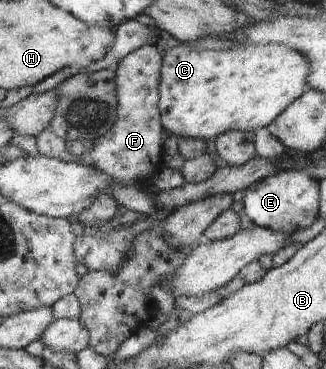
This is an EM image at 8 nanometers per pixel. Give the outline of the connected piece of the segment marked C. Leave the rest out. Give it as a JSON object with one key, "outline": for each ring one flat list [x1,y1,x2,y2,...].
{"outline":[[266,43,245,47,231,46,228,49,197,49,193,45,173,45,162,51,159,71,158,102,159,119,163,134,172,133,176,139,199,139,214,142,225,131,253,132,267,127,292,101,309,90,307,85,307,61,295,49,285,45]]}

